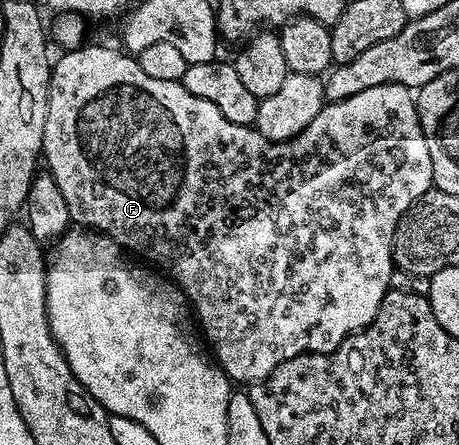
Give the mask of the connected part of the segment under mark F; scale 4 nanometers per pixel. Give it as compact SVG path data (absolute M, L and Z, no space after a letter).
M83 44L59 53L52 66L41 157L45 169L54 177L56 184L60 184L60 192L64 192L64 204L68 204L71 219L79 227L107 234L127 251L135 250L146 258L154 257L163 266L163 271L174 273L173 281L185 294L200 330L202 325L201 333L211 338L209 349L231 383L261 384L280 364L284 364L284 360L292 360L292 356L301 354L331 354L345 338L367 326L376 316L386 291L391 289L390 277L396 274L396 228L410 205L434 186L432 160L428 157L428 144L424 144L415 95L407 87L396 84L364 88L364 92L356 92L356 96L348 96L348 100L323 106L316 120L312 120L312 124L308 124L308 128L295 138L289 138L287 142L273 142L253 126L224 120L216 104L200 100L200 96L192 96L192 92L188 92L181 82L147 76L144 68L140 68L137 57L118 50L110 46Z

